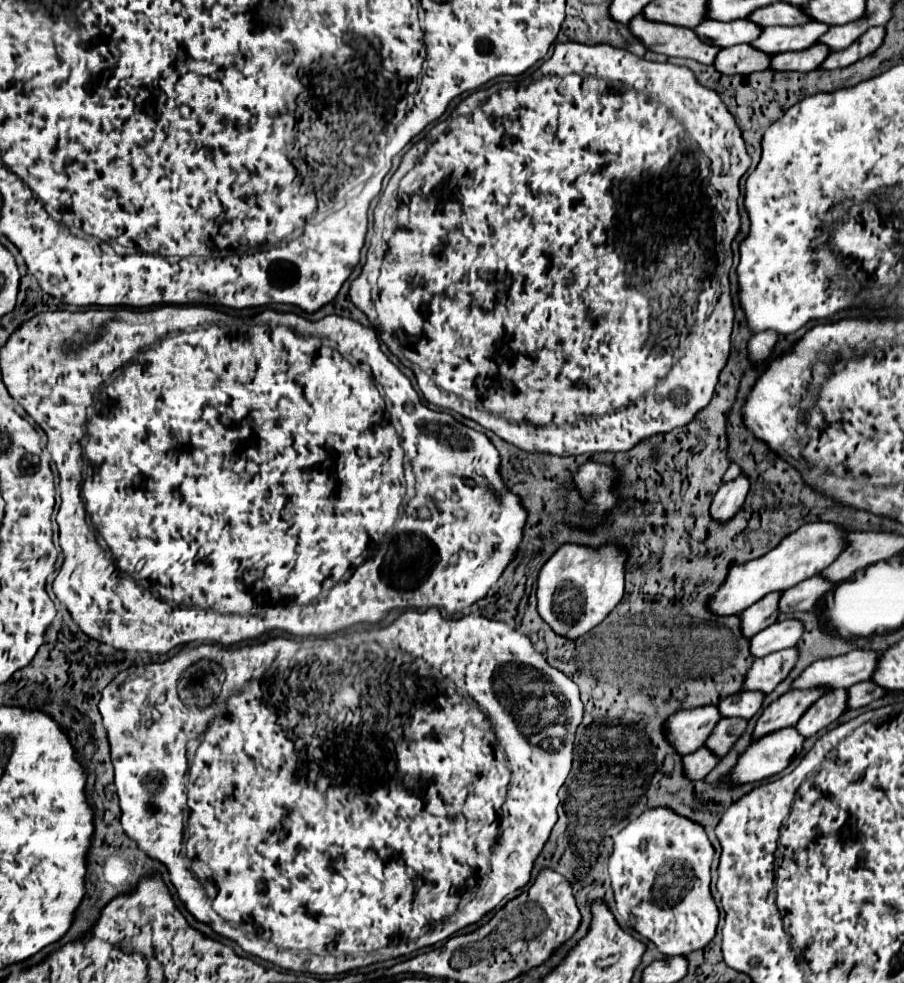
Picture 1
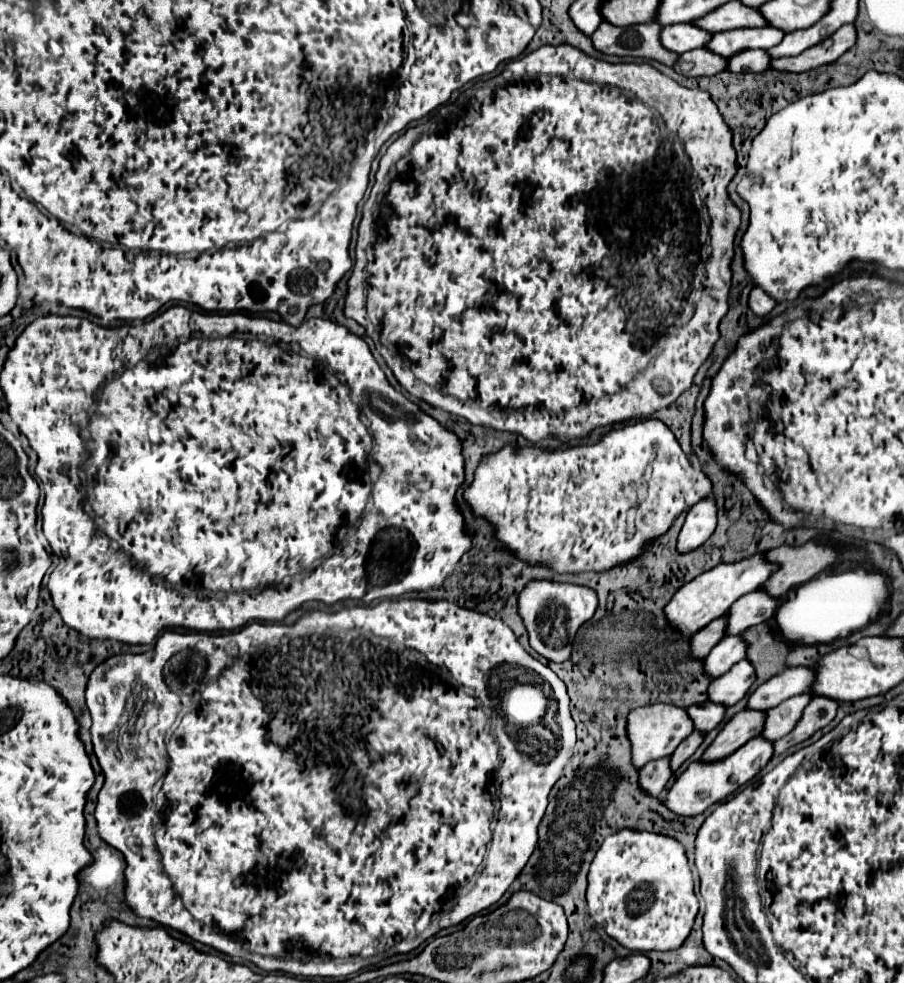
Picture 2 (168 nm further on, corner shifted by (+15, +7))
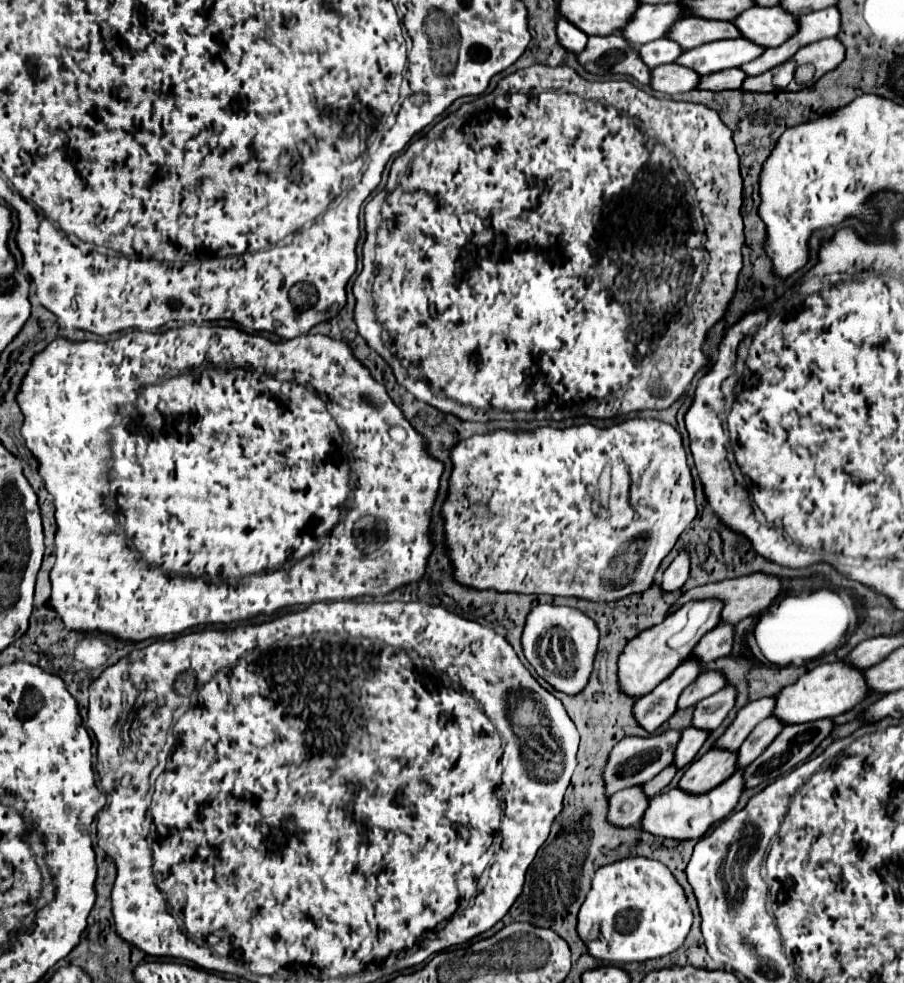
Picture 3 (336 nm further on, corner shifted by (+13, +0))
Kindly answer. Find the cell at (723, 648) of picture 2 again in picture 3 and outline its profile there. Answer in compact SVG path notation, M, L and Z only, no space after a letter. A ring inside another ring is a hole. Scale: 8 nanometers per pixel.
M707 672L707 674L699 674L695 678L693 684L689 684L677 702L677 710L685 710L689 706L695 706L697 702L701 702L703 698L719 692L725 686L723 676L719 676L719 672Z

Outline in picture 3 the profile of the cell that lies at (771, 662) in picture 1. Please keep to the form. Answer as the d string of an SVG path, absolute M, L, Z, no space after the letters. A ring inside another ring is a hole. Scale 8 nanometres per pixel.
M725 686L717 694L701 700L695 706L691 726L697 730L707 730L707 732L715 730L725 720L727 712L733 708L733 704L735 704L735 688Z

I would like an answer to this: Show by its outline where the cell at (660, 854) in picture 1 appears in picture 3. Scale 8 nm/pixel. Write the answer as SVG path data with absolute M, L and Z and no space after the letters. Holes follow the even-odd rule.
M637 858L619 860L611 866L603 866L595 872L593 888L589 890L577 918L577 934L587 946L587 954L595 960L625 964L625 962L645 962L649 958L659 958L677 950L693 924L693 912L683 894L683 888L675 882L669 868L657 860Z

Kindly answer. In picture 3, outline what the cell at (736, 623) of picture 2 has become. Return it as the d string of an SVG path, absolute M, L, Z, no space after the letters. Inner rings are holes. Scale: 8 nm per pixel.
M719 624L715 630L707 632L699 644L691 650L691 658L699 660L699 664L709 664L717 658L723 658L731 652L733 646L733 626L731 624Z

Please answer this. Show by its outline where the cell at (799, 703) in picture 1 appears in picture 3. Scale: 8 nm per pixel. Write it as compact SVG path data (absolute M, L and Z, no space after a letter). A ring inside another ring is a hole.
M709 750L685 770L683 778L679 780L679 788L693 796L711 792L735 772L735 756L737 752Z

